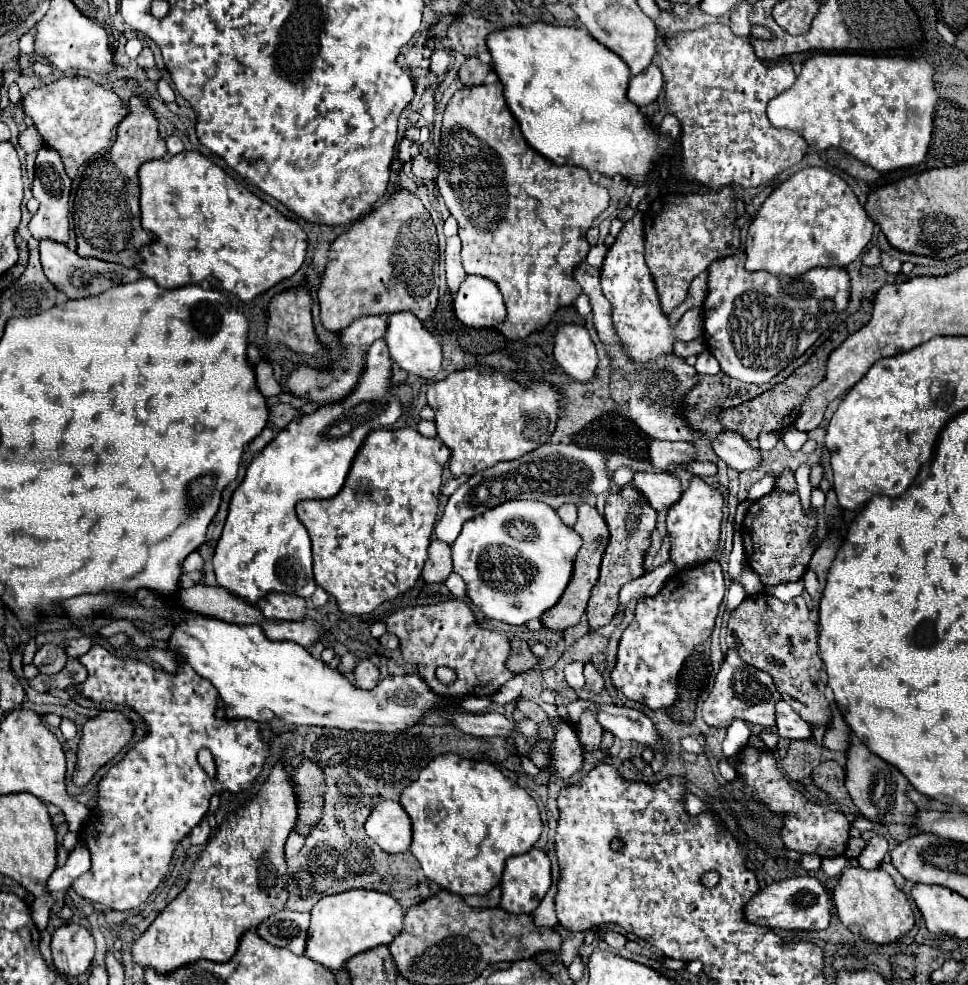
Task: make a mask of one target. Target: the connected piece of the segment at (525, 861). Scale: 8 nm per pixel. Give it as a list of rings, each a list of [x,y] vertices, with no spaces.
[[[539,848],[511,856],[501,880],[501,908],[513,914],[533,912],[551,886],[551,860]]]

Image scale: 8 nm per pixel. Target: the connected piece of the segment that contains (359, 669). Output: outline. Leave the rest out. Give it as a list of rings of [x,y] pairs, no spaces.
[[[359,658],[353,674],[355,674],[355,686],[357,686],[357,688],[371,690],[371,688],[377,686],[379,672],[377,672],[377,666],[375,666],[373,662],[369,662],[369,660],[365,660],[365,658]]]

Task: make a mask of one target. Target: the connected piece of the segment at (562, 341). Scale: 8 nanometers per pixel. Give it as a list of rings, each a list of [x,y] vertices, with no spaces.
[[[565,324],[555,334],[555,362],[579,382],[591,380],[597,368],[597,348],[585,326]]]

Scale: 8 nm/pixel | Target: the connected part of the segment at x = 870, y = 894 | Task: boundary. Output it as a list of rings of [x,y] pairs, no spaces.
[[[845,868],[833,890],[833,902],[837,908],[839,920],[853,934],[867,938],[879,946],[899,940],[913,928],[913,922],[915,922],[909,898],[893,884],[893,878],[881,868],[877,870]]]

